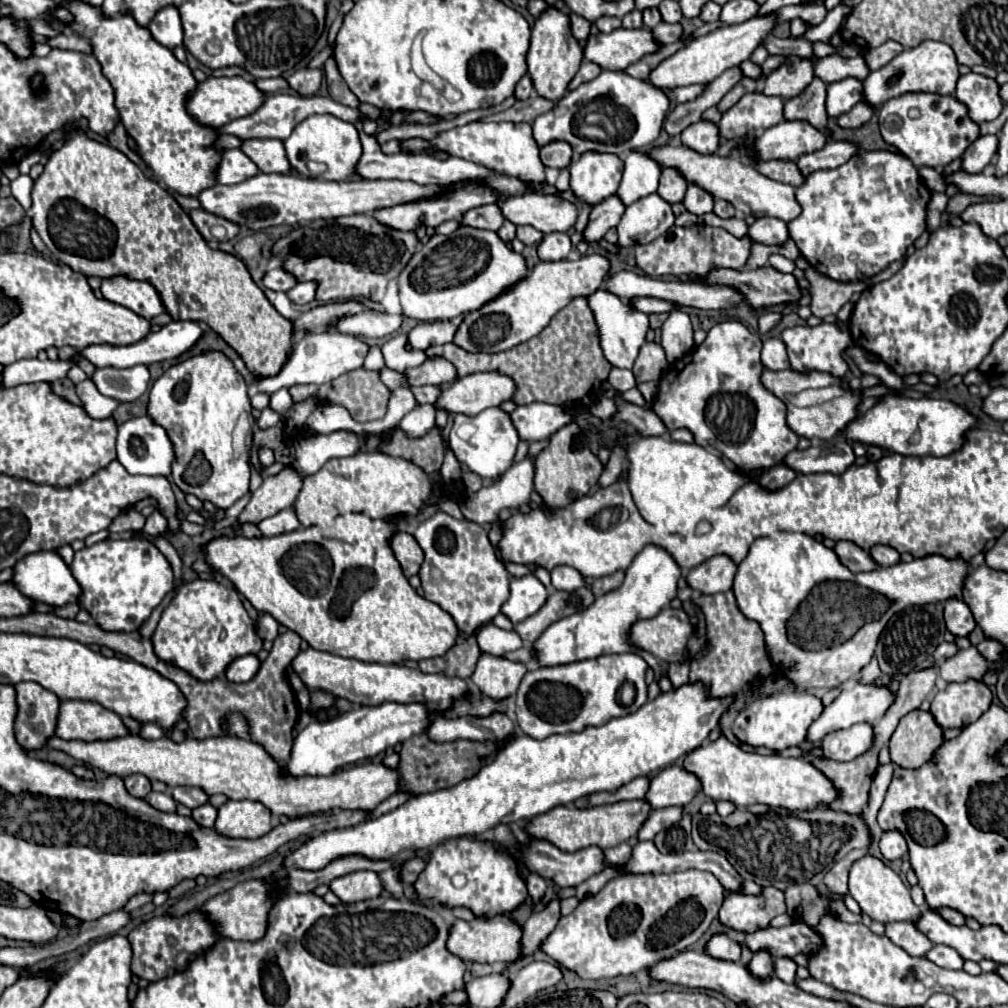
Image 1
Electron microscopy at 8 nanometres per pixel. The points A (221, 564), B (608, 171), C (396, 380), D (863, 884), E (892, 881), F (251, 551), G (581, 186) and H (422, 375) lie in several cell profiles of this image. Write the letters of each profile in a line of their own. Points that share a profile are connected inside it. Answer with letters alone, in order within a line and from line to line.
A F
B G
C
D E
H

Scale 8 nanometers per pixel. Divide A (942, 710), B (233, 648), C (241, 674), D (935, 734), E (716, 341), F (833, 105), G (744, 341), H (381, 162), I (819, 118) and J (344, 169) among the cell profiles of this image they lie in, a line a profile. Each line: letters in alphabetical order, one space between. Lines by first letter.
A
B
C
D
E G
F
H
I
J

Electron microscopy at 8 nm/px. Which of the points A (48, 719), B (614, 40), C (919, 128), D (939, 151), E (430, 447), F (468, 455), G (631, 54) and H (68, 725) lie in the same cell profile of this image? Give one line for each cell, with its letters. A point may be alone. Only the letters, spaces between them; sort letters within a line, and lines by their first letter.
A
B G
C D
E
F
H

